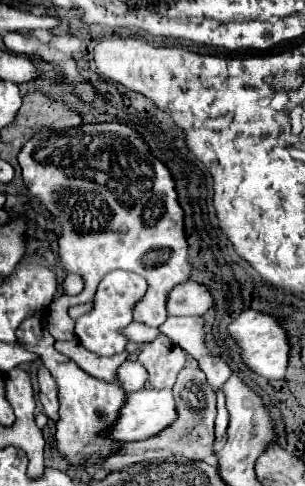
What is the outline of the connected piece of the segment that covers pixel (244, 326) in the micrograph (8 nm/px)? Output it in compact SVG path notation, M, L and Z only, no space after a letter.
M242 311L230 325L228 333L234 339L234 343L240 349L240 361L256 375L262 375L266 379L282 379L286 373L288 365L288 343L286 343L286 333L278 325L276 319L262 315L258 311Z

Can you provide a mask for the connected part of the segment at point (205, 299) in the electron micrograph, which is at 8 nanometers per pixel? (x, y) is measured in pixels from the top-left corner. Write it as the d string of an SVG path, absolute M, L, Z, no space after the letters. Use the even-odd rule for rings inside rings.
M184 281L170 291L166 301L166 311L168 315L174 315L174 317L204 315L212 305L214 305L214 299L208 287L194 281Z

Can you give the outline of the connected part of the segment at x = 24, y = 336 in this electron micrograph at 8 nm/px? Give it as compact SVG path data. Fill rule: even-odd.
M34 313L16 331L18 343L28 349L30 353L38 355L42 365L52 373L56 385L58 385L58 399L60 399L60 419L56 423L56 443L58 451L70 461L70 463L84 463L84 465L96 465L98 459L106 459L114 451L114 443L110 439L102 439L100 431L106 429L114 419L118 419L118 407L122 405L122 399L126 399L126 393L120 385L106 383L100 379L94 379L92 375L86 375L72 359L58 353L54 349L54 337L48 333L48 319L46 313Z

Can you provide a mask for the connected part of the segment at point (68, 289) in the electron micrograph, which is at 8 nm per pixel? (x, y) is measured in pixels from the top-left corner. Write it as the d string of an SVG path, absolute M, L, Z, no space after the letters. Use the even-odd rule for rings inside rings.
M68 275L64 279L64 283L62 283L62 291L66 295L78 295L82 289L84 289L84 283L82 283L82 279L78 275Z

